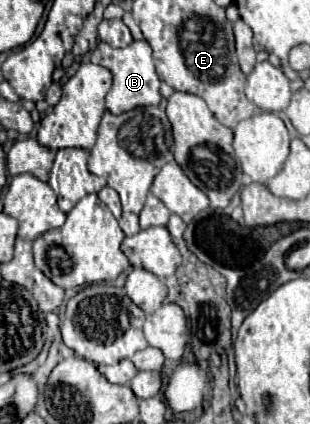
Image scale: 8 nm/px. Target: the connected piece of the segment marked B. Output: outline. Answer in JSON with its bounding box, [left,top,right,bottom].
[91,41,159,115]

